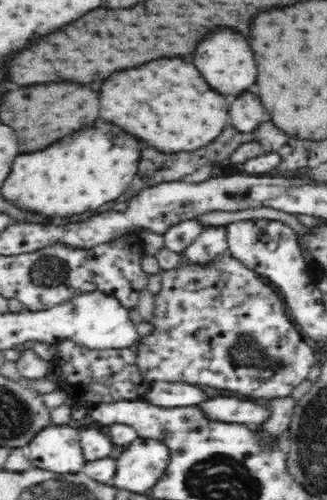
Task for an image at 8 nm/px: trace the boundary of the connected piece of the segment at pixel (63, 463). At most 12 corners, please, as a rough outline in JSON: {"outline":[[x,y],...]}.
{"outline":[[43,427],[21,447],[32,466],[79,472],[81,431]]}

